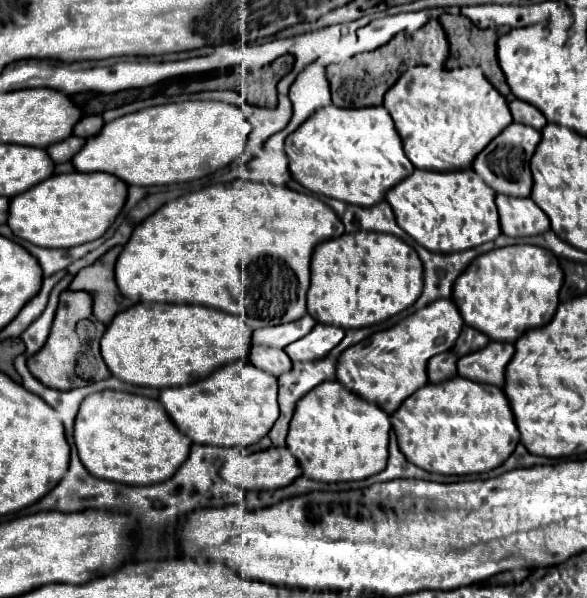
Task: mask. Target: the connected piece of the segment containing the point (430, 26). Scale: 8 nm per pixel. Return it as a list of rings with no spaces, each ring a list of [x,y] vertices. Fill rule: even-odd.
[[[430,20],[424,28],[416,30],[412,40],[418,40],[418,62],[432,68],[442,68],[448,58],[448,40],[438,20]]]

